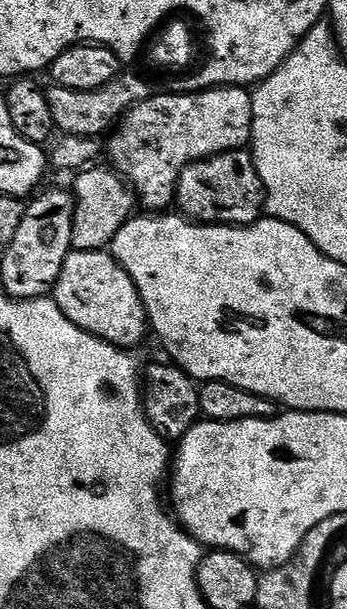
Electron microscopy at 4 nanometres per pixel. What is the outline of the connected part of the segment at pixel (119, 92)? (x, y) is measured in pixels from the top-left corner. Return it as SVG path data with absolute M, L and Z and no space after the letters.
M129 72L119 74L116 80L104 84L104 88L96 88L92 92L76 92L72 88L55 85L46 90L48 108L52 108L55 127L63 135L71 134L81 138L98 138L102 133L105 135L111 128L117 127L137 102L144 102L151 96L149 84Z

